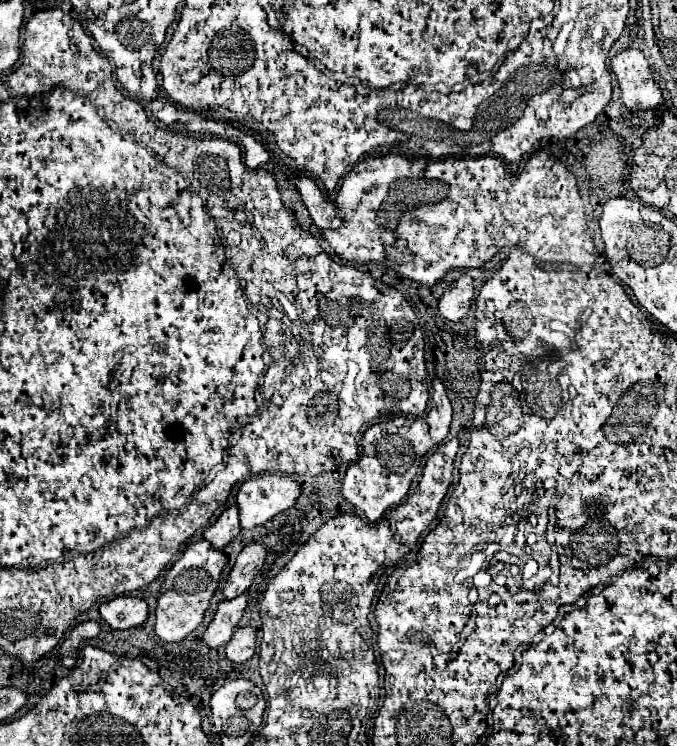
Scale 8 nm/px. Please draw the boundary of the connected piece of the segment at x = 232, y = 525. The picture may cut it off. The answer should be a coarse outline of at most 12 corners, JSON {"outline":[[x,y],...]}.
{"outline":[[226,508],[204,530],[204,538],[222,550],[240,532],[238,508]]}

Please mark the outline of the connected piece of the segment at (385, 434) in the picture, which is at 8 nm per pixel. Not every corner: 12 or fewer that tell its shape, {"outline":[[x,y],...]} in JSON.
{"outline":[[440,378],[424,416],[378,422],[342,494],[376,522],[448,436]]}

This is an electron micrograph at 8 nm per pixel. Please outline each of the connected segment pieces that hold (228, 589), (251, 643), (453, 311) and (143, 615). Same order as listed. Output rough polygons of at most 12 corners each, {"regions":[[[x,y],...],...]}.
{"regions":[[[248,544],[222,586],[224,600],[248,590],[266,560],[260,544]],[[238,628],[226,644],[232,662],[246,662],[256,650],[254,628]],[[462,274],[438,300],[444,318],[468,314],[474,284]],[[134,596],[100,604],[102,620],[114,630],[140,626],[148,606]]]}

